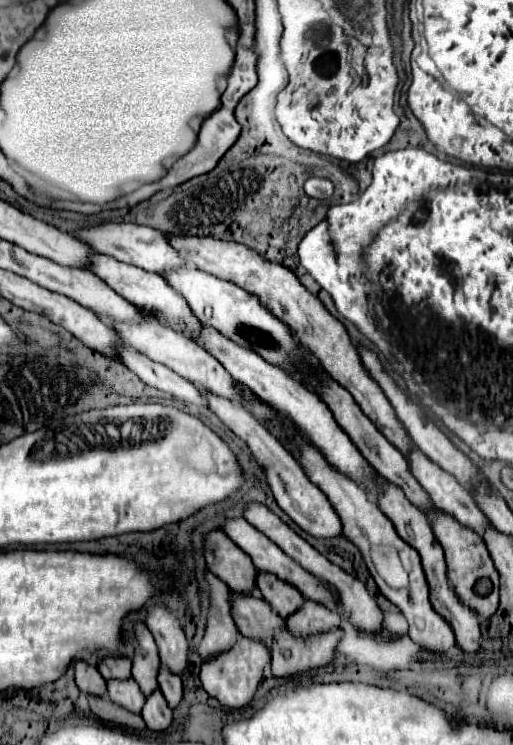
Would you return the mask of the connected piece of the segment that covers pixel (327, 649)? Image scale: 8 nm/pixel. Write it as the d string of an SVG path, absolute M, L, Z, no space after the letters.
M286 628L280 630L272 642L272 674L276 678L316 670L334 660L336 644L342 640L344 630L324 632L312 638L296 638Z

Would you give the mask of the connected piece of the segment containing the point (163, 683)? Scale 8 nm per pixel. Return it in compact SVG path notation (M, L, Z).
M160 668L158 684L160 684L160 692L164 694L168 706L174 710L182 700L182 680L180 680L180 676L168 672L166 668Z

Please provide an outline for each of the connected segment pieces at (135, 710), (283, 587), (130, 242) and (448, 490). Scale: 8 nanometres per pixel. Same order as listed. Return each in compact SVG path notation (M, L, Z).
M132 678L130 680L110 680L108 698L126 710L132 710L132 714L140 714L144 700L146 700L144 694L140 692L140 686Z
M258 572L258 580L256 580L258 590L262 592L262 598L272 606L272 610L282 616L284 620L298 610L298 606L302 606L304 598L302 594L298 594L298 590L286 582L282 582L280 578L276 578L274 574L268 572Z
M100 224L100 226L92 226L92 228L80 228L74 230L72 236L76 236L80 242L86 242L88 246L94 246L94 250L98 250L100 254L108 254L120 262L126 264L134 264L142 270L148 272L164 272L164 270L172 270L178 266L188 266L178 254L176 250L166 242L166 236L150 226L138 226L138 224Z
M414 446L414 454L410 454L410 458L406 458L406 460L408 460L408 466L410 466L410 474L422 484L422 488L428 492L430 500L434 502L434 506L436 506L438 510L444 510L444 512L452 514L460 524L476 530L478 534L484 534L484 530L486 530L488 524L490 524L488 518L486 518L486 516L482 514L482 510L476 506L472 494L470 494L464 486L460 486L458 480L456 480L452 474L448 474L446 470L442 470L438 464L430 462L430 458L426 458L426 454L422 454L422 450L418 450L416 446Z

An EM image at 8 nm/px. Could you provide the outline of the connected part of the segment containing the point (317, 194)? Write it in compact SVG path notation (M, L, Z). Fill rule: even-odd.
M312 176L304 182L304 192L310 196L310 198L318 198L318 200L324 200L324 198L330 198L332 192L334 192L334 184L328 180L328 178L318 178L318 176Z

